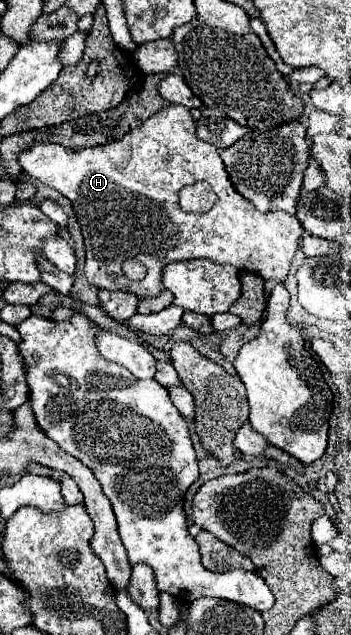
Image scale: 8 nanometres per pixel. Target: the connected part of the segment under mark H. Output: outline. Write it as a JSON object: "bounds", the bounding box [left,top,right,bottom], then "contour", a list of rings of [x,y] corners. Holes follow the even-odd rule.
{"bounds":[19,105,303,299],"contour":[[[169,105],[161,109],[157,115],[149,117],[141,127],[129,131],[125,137],[107,145],[89,147],[83,151],[69,151],[57,145],[37,145],[29,151],[23,151],[19,155],[19,163],[31,177],[57,189],[73,203],[87,249],[85,277],[91,285],[99,289],[129,291],[141,299],[153,297],[163,291],[161,267],[165,267],[165,263],[181,259],[209,259],[213,263],[229,263],[239,271],[249,271],[261,275],[263,279],[281,281],[289,273],[289,265],[295,257],[299,237],[303,233],[303,227],[297,217],[285,211],[273,211],[269,215],[259,213],[249,201],[241,199],[241,195],[233,191],[217,147],[213,143],[201,141],[195,135],[195,121],[189,109],[183,105]],[[195,179],[207,179],[213,191],[217,193],[217,203],[213,205],[213,209],[201,215],[185,213],[179,207],[177,197],[181,187],[193,183]],[[127,257],[139,259],[147,267],[145,279],[131,281],[123,275],[121,263]]]}

